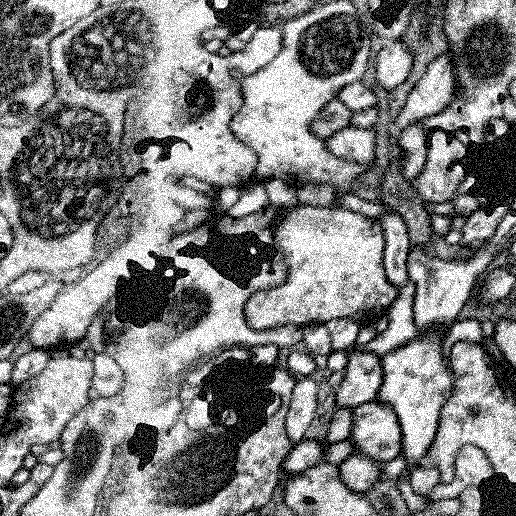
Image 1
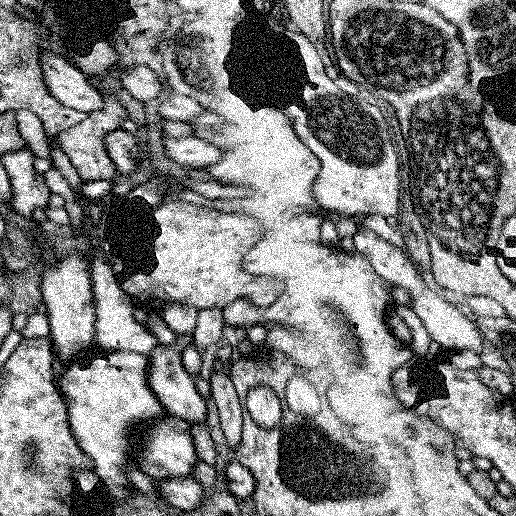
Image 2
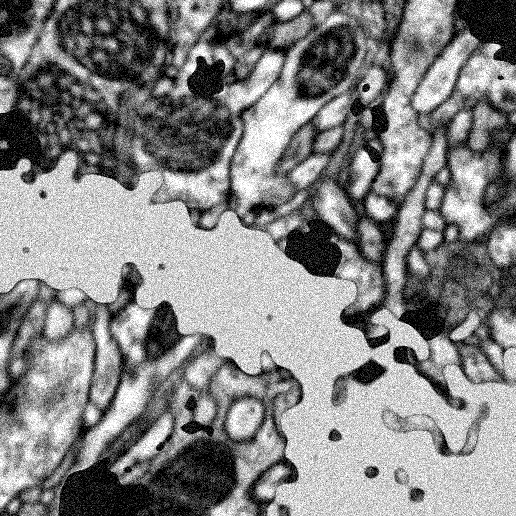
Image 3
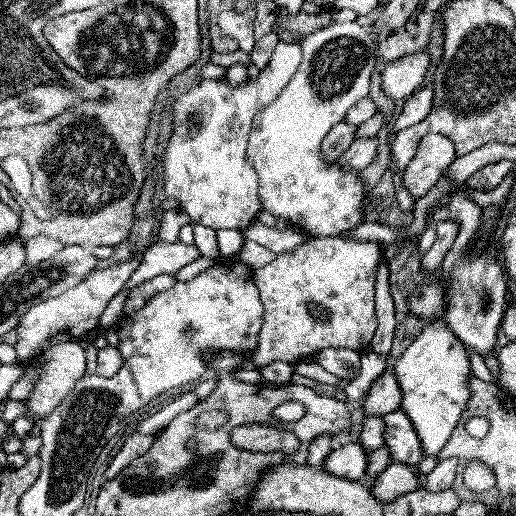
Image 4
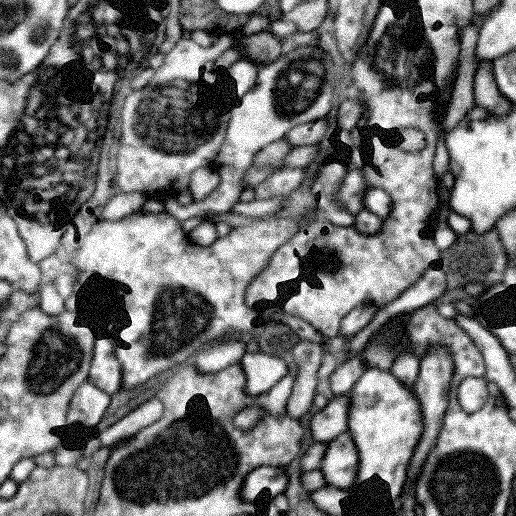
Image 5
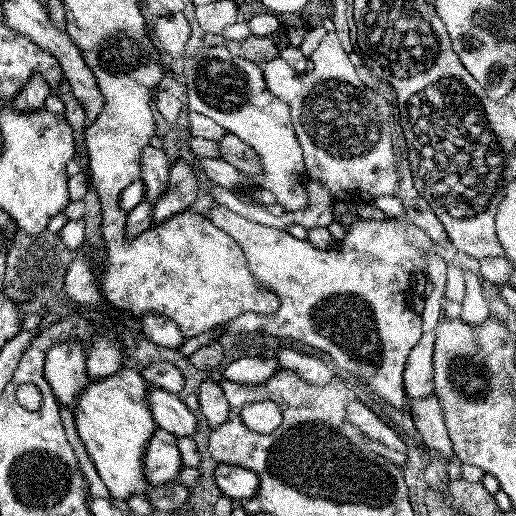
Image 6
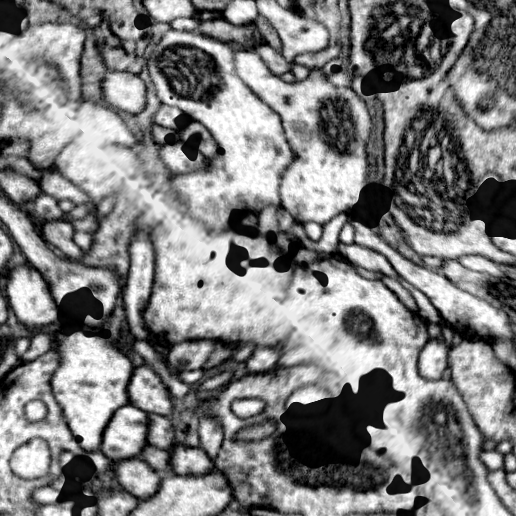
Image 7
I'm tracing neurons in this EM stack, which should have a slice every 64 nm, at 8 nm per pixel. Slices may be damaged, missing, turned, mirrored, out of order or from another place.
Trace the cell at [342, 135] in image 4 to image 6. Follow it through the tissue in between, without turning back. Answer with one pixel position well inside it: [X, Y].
[233, 152]

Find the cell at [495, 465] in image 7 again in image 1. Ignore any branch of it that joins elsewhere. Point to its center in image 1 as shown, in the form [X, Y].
[52, 458]

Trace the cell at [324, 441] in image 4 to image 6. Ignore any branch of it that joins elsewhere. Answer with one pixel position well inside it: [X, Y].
[212, 405]

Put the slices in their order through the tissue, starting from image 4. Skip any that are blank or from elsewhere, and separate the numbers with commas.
4, 7, 1, 2, 3, 6, 5

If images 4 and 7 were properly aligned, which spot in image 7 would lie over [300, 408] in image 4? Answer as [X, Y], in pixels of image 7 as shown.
[230, 402]

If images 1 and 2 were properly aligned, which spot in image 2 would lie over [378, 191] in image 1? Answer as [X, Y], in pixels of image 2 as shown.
[150, 181]

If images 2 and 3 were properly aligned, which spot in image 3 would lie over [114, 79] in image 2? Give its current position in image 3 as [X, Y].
[402, 73]

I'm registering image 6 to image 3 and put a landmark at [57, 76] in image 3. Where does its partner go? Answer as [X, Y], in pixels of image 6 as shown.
[441, 92]

